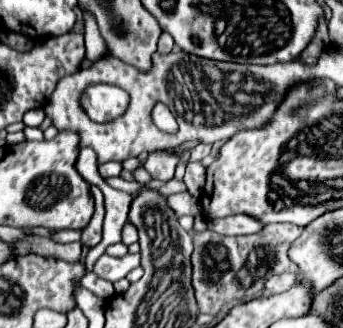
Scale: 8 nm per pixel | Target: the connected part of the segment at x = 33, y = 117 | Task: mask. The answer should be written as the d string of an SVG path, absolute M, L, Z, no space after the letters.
M34 108L34 110L28 110L22 120L24 120L26 126L36 126L36 128L38 128L38 126L42 124L42 118L44 118L44 116L46 116L46 114L44 114L42 108Z

